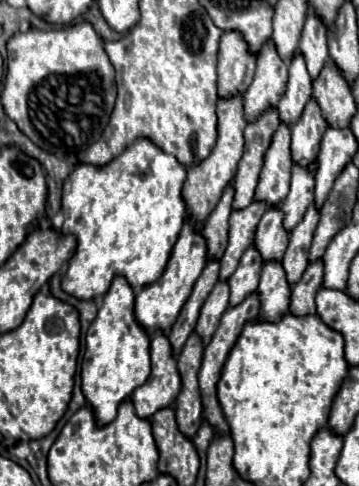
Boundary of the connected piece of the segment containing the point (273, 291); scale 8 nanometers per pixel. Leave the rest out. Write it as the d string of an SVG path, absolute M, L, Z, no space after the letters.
M269 260L263 264L261 282L257 288L257 296L261 302L261 320L277 322L289 310L291 286L285 280L285 272L279 262Z

